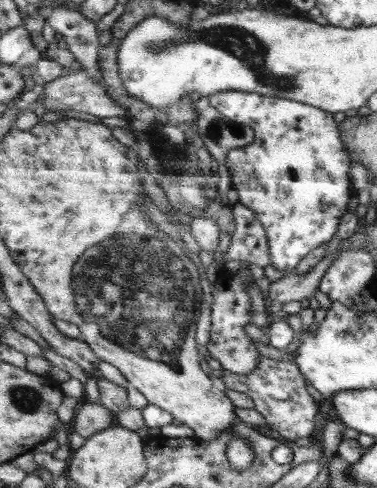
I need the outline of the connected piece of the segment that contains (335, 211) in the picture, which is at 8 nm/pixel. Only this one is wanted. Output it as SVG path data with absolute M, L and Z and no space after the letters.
M218 92L205 98L205 102L206 106L214 107L224 117L246 124L254 132L252 142L227 152L224 164L231 176L232 189L239 194L238 203L253 210L265 229L271 265L287 274L293 273L310 251L333 239L333 233L338 233L339 219L347 213L349 195L352 195L347 177L351 155L341 141L339 125L335 123L333 114L323 108L257 93Z

